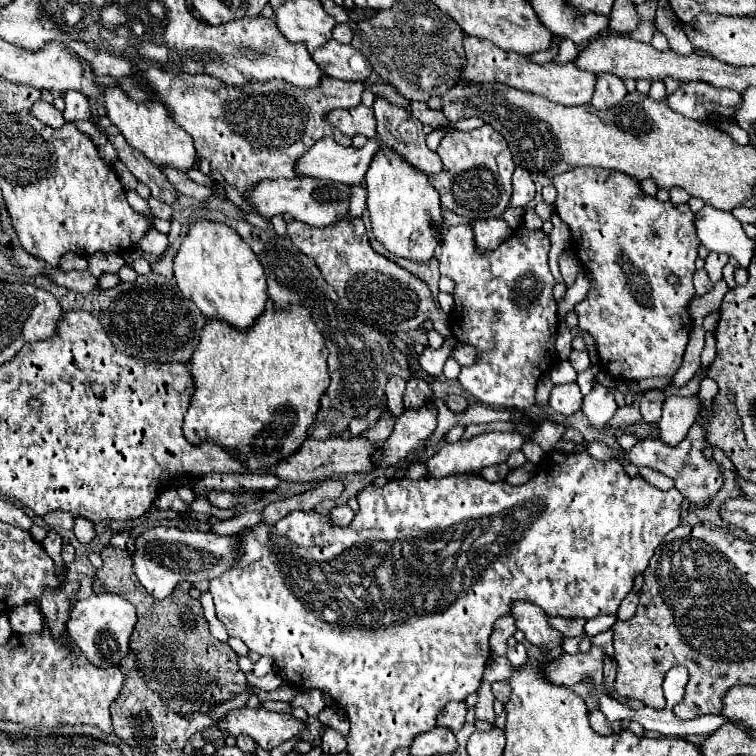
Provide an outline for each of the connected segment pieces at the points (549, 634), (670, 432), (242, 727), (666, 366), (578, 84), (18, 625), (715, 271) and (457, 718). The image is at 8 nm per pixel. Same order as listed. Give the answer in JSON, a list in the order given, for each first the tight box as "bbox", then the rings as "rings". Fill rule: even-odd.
[{"bbox":[509,602,563,650],"rings":[[[515,602],[511,604],[509,614],[515,618],[515,626],[525,634],[527,642],[551,650],[561,646],[563,636],[559,636],[559,632],[547,624],[547,614],[539,606],[531,602]]]},{"bbox":[659,396,701,444],"rings":[[[671,396],[663,404],[663,416],[659,420],[659,440],[663,444],[679,444],[693,422],[699,416],[701,400],[697,396]]]},{"bbox":[215,706,307,750],"rings":[[[243,706],[239,710],[227,712],[221,720],[215,722],[215,726],[221,732],[235,736],[235,738],[239,734],[247,734],[263,750],[273,750],[275,746],[297,738],[299,732],[307,728],[307,722],[301,722],[295,716],[269,712],[263,706],[259,708]]]},{"bbox":[553,166,701,382],"rings":[[[577,166],[557,174],[553,184],[557,188],[555,210],[571,228],[571,250],[593,280],[589,296],[575,306],[575,314],[579,318],[577,328],[593,336],[601,366],[621,382],[637,382],[649,376],[675,376],[693,328],[689,302],[695,296],[695,288],[691,278],[701,244],[695,234],[695,214],[687,204],[675,206],[673,202],[659,202],[647,196],[637,180],[615,170]],[[669,276],[677,276],[679,284],[669,284]]]},{"bbox":[461,36,595,106],"rings":[[[465,36],[463,38],[463,48],[465,48],[465,72],[461,72],[463,82],[487,82],[487,84],[507,84],[517,90],[525,90],[531,94],[545,96],[547,100],[563,106],[579,106],[587,104],[593,98],[593,86],[595,86],[595,74],[583,72],[581,68],[575,68],[575,62],[559,64],[559,62],[549,62],[549,64],[533,64],[527,56],[515,54],[515,52],[503,52],[495,44],[483,38],[475,36]]]},{"bbox":[7,604,43,634],"rings":[[[23,604],[21,608],[11,608],[11,612],[7,612],[7,616],[9,616],[9,624],[11,624],[13,632],[19,632],[19,634],[39,632],[43,626],[41,610],[33,604]]]},{"bbox":[705,252,729,284],"rings":[[[709,252],[709,256],[705,258],[705,270],[707,270],[709,280],[711,280],[713,284],[723,278],[721,270],[723,270],[723,266],[727,264],[727,260],[729,260],[729,256],[727,256],[727,254],[721,254],[721,252],[719,252],[719,254],[717,254],[717,252]]]},{"bbox":[437,702,467,732],"rings":[[[451,702],[447,704],[447,708],[443,708],[443,712],[439,712],[437,716],[437,726],[449,728],[451,732],[457,732],[463,726],[463,718],[467,714],[467,706],[465,702]]]}]

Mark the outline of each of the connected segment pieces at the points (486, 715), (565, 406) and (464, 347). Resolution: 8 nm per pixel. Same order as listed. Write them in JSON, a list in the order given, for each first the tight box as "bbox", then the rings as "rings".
[{"bbox":[475,682,495,722],"rings":[[[483,682],[481,686],[479,686],[479,690],[477,690],[477,704],[475,704],[475,718],[479,718],[479,720],[487,720],[487,722],[495,722],[495,712],[493,712],[493,708],[491,708],[491,694],[489,692],[485,692],[485,684],[489,684],[489,682]]]},{"bbox":[549,382,581,416],"rings":[[[575,382],[569,384],[559,384],[551,390],[551,400],[549,406],[565,416],[577,412],[581,408],[581,392]]]},{"bbox":[451,344,479,366],"rings":[[[457,344],[455,352],[451,354],[461,366],[471,366],[475,364],[475,360],[479,358],[479,352],[475,352],[475,348],[471,348],[471,344]]]}]

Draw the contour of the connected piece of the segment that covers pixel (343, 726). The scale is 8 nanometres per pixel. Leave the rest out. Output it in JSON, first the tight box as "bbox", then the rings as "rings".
{"bbox":[318,707,350,736],"rings":[[[326,707],[318,715],[319,720],[324,725],[333,727],[344,736],[347,736],[350,730],[350,723],[348,718],[344,717],[344,712],[338,707]]]}

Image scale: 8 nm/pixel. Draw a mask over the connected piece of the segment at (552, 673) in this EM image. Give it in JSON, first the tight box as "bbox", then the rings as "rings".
{"bbox":[545,646,608,692],"rings":[[[591,646],[589,652],[579,652],[575,656],[563,654],[561,658],[555,658],[545,668],[545,676],[555,684],[575,686],[583,678],[591,678],[595,684],[608,692],[603,677],[603,656],[605,652],[597,646]]]}

